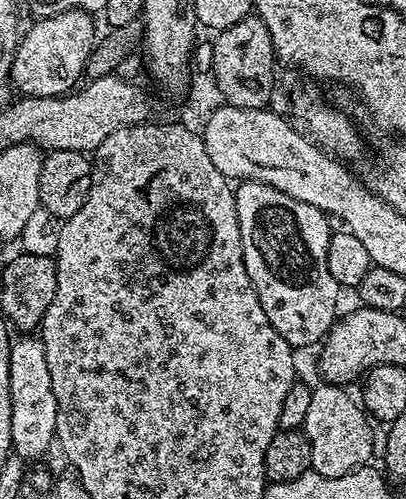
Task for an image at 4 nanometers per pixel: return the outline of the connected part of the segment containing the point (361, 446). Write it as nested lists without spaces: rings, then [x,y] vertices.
[[[315,384],[312,388],[312,399],[308,402],[308,415],[304,415],[301,430],[305,433],[308,443],[312,447],[311,470],[325,477],[348,475],[361,465],[371,464],[372,458],[370,456],[374,453],[374,433],[370,430],[371,418],[361,404],[355,398],[353,401],[346,392],[347,390],[341,385]]]

